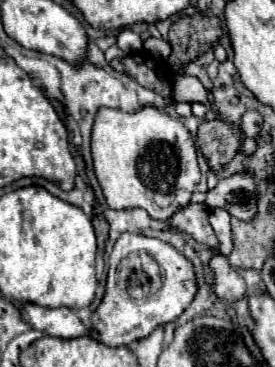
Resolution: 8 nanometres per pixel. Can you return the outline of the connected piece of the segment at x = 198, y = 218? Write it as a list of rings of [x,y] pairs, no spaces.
[[[190,203],[188,207],[180,209],[172,217],[172,225],[182,233],[190,233],[198,243],[206,243],[206,245],[218,243],[214,229],[208,223],[208,207],[204,207],[202,203]]]

